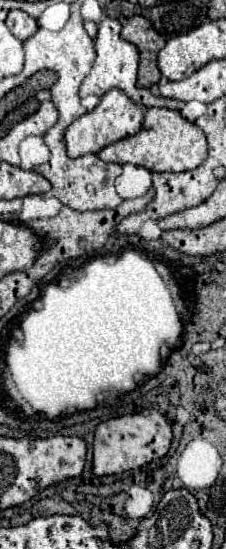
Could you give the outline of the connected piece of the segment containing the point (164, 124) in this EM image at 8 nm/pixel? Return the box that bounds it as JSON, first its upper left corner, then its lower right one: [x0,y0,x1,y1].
[98,108,208,172]

